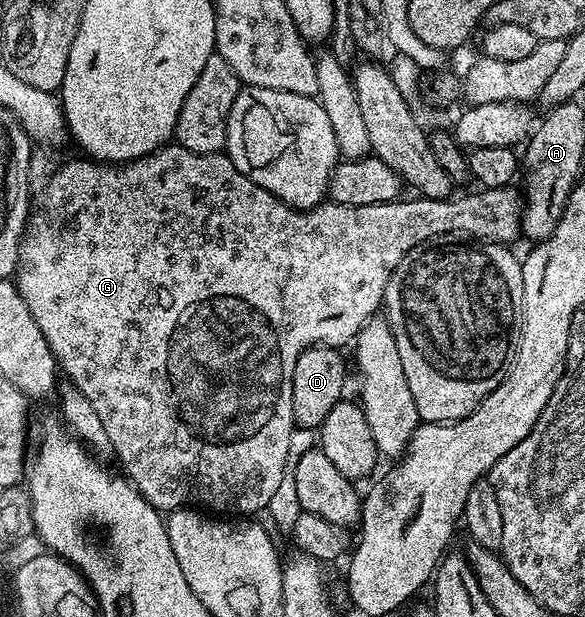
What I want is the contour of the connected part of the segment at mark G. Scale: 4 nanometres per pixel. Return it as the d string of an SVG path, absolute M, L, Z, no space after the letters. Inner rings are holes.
M163 146L157 152L151 152L149 156L141 156L139 160L129 160L127 164L115 164L113 166L101 162L95 162L89 158L81 158L82 160L70 160L66 165L55 167L54 176L46 183L46 187L41 189L42 208L35 207L32 215L26 225L26 234L22 237L22 245L18 251L18 267L16 269L16 287L26 305L32 314L32 318L36 318L36 326L40 326L40 330L44 334L44 338L48 342L48 346L52 350L55 361L61 370L61 373L80 390L80 394L84 394L84 398L88 398L88 402L92 402L92 406L96 410L96 415L100 418L100 423L104 425L104 430L108 433L108 442L112 442L114 447L113 455L118 456L122 462L125 479L137 488L138 492L163 514L169 514L175 508L185 508L187 506L197 506L202 510L209 510L214 514L254 514L250 512L258 512L269 509L272 494L276 494L276 489L280 487L280 478L284 478L284 470L286 469L286 459L288 458L288 438L292 434L292 430L296 427L294 415L292 414L292 370L296 370L296 358L300 358L300 354L304 349L311 346L325 346L328 348L341 349L342 344L349 345L351 341L358 335L358 331L372 319L373 316L383 307L386 299L386 287L388 286L388 278L394 273L394 267L403 260L413 248L420 245L433 242L439 238L450 238L457 234L462 238L473 238L476 240L489 240L492 244L500 244L503 246L513 245L513 240L519 238L522 231L522 210L524 205L523 197L520 195L519 189L514 186L505 188L482 188L474 192L471 196L458 196L447 198L445 200L433 200L427 196L421 198L413 198L414 200L404 200L405 198L397 198L388 201L386 204L378 205L342 205L333 202L323 202L316 208L307 208L299 210L290 208L280 198L276 198L268 190L264 190L260 186L256 186L256 182L252 182L252 178L248 178L244 174L240 174L240 170L236 170L236 166L230 161L229 156L225 154L207 154L205 152L193 152L187 148L179 148L177 146Z

